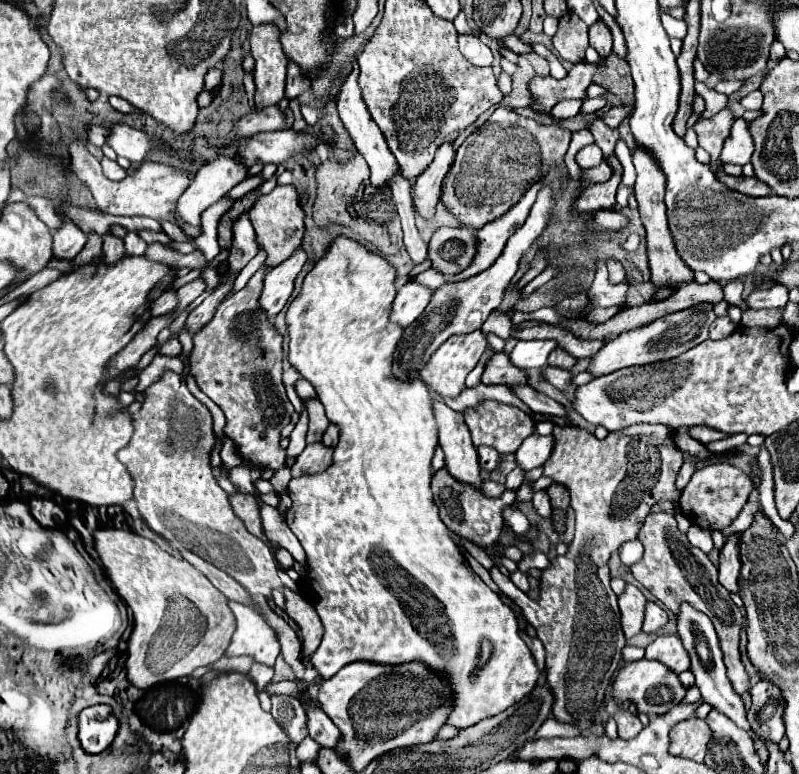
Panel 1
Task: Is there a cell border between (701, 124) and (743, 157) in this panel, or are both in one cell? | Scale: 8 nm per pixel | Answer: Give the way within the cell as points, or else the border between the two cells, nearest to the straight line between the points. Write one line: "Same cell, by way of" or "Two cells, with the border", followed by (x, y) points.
Two cells, with the border (720, 158), (721, 150), (723, 149), (724, 143), (727, 141), (727, 138), (730, 136), (733, 124), (735, 124), (736, 119)

